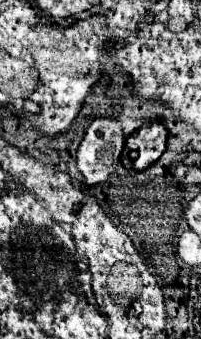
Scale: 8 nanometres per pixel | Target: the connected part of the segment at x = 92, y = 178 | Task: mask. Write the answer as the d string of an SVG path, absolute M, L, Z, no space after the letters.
M99 117L89 125L77 149L77 169L85 177L87 187L101 185L115 173L123 147L125 137L121 121Z

